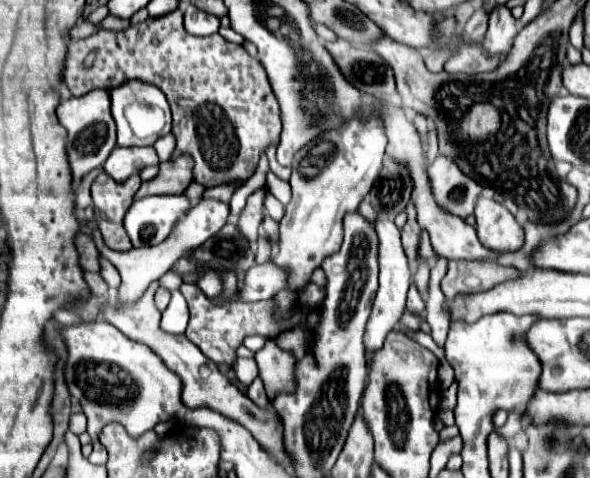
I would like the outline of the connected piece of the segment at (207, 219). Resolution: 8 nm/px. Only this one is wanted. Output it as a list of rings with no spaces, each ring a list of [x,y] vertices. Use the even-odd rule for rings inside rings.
[[[201,200],[197,206],[193,206],[189,210],[189,214],[185,214],[181,218],[181,222],[175,226],[173,234],[161,242],[161,246],[151,246],[151,248],[131,248],[127,252],[113,252],[109,250],[102,239],[100,231],[95,230],[91,238],[94,241],[96,247],[99,249],[100,253],[109,258],[119,274],[121,274],[121,286],[119,286],[119,296],[117,296],[117,302],[119,304],[133,304],[143,292],[145,288],[161,278],[179,258],[187,256],[193,248],[201,246],[205,240],[209,240],[211,236],[215,236],[225,224],[227,224],[227,216],[229,216],[229,206],[223,204],[223,202],[217,202],[217,200]]]

